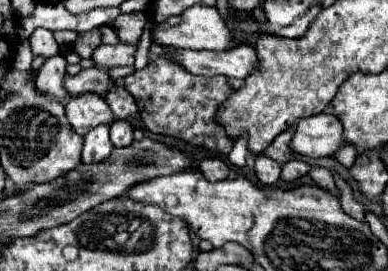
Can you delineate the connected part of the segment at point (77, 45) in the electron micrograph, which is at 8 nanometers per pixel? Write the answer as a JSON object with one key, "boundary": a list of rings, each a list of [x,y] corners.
{"boundary":[[[94,28],[90,32],[80,34],[80,38],[72,44],[72,50],[76,54],[80,54],[80,58],[90,58],[98,44],[100,44],[100,32],[98,32],[98,28]]]}

